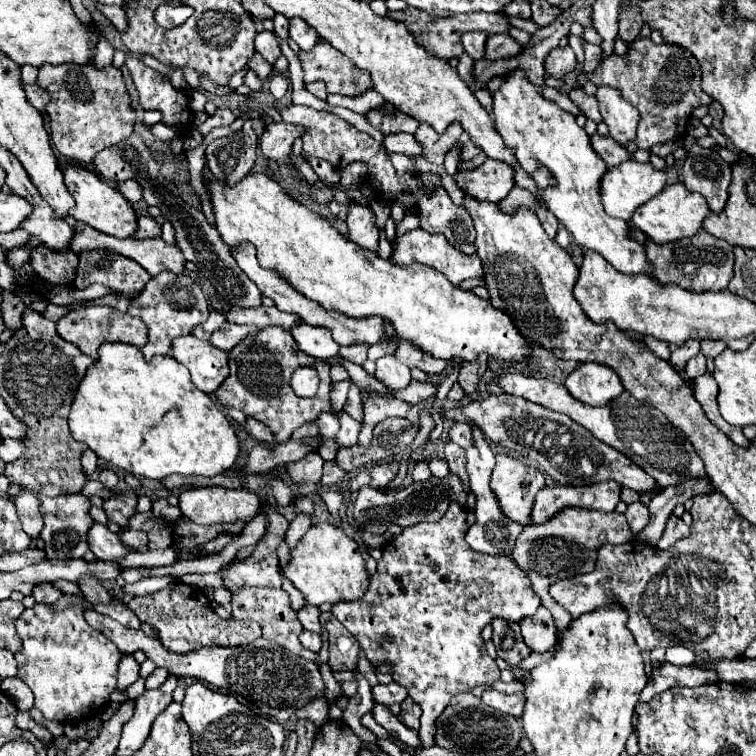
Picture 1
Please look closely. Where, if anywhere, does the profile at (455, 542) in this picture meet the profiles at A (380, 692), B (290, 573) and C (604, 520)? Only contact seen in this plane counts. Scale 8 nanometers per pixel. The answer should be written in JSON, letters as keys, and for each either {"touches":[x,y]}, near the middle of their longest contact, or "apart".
{"A":{"touches":[403,686]},"B":{"touches":[359,597]},"C":{"touches":[528,577]}}

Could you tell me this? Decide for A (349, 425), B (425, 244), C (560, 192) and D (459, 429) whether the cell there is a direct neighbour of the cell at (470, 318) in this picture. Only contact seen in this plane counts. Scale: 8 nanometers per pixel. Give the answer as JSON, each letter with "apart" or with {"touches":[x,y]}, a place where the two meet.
{"A":"apart","B":{"touches":[430,267]},"C":"apart","D":"apart"}

